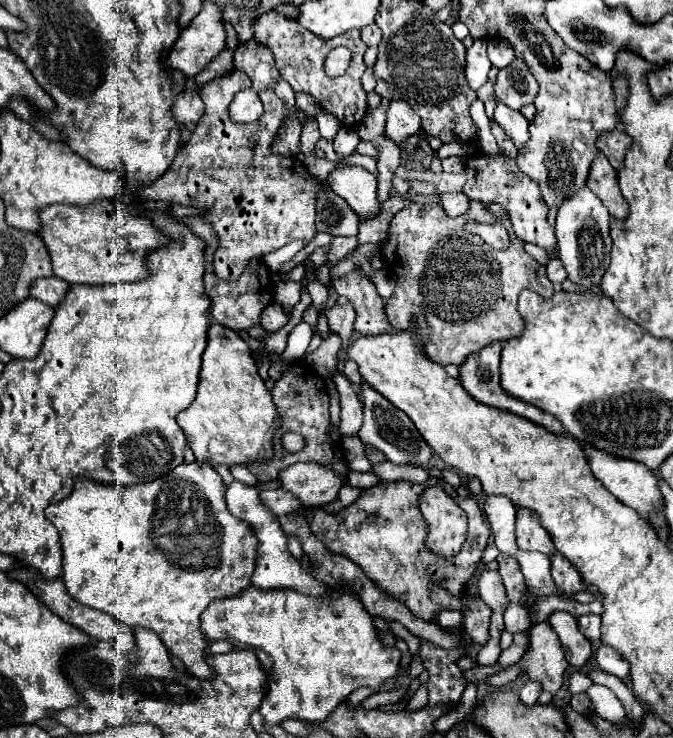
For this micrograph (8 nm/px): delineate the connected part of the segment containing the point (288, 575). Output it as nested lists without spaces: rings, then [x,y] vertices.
[[[232,481],[226,489],[226,505],[228,505],[228,511],[234,515],[234,517],[242,517],[242,521],[250,523],[254,527],[254,533],[260,541],[260,547],[258,547],[258,559],[256,559],[256,571],[252,575],[252,585],[254,587],[260,587],[260,589],[282,589],[282,587],[290,587],[290,589],[296,589],[304,595],[310,595],[310,597],[324,597],[328,595],[328,587],[326,583],[314,579],[314,575],[306,569],[302,569],[300,561],[296,561],[288,547],[286,547],[286,537],[280,529],[280,523],[278,519],[268,513],[266,507],[262,507],[260,499],[258,499],[258,489],[256,487],[248,487],[240,481]]]

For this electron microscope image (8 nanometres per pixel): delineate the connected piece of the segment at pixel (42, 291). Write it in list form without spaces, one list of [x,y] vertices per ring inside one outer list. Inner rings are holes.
[[[48,277],[48,279],[36,279],[30,287],[30,295],[42,303],[46,303],[48,307],[56,309],[62,299],[66,297],[70,285],[58,277]]]

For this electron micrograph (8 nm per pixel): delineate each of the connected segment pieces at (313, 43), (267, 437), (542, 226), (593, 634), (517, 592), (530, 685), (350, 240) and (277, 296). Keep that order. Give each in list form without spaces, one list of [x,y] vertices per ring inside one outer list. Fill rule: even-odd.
[[[266,11],[266,13],[258,15],[254,19],[252,27],[254,27],[254,39],[274,53],[274,61],[276,61],[276,67],[280,69],[280,75],[292,85],[294,91],[310,93],[320,103],[320,107],[326,109],[328,113],[336,115],[342,125],[360,125],[362,123],[362,115],[366,115],[366,111],[368,111],[366,91],[362,89],[362,83],[360,83],[360,77],[366,71],[366,63],[364,63],[366,45],[364,45],[364,41],[360,41],[358,33],[350,31],[340,37],[324,41],[322,37],[308,33],[308,29],[304,29],[296,19],[290,19],[278,11]],[[334,47],[348,47],[352,51],[350,67],[340,77],[330,77],[324,71],[324,61]]]
[[[220,323],[210,325],[208,345],[202,355],[202,369],[200,369],[196,399],[188,409],[178,413],[176,417],[182,431],[190,437],[190,445],[196,455],[196,461],[210,461],[212,465],[232,467],[236,463],[264,461],[272,457],[272,435],[280,427],[280,417],[272,403],[270,391],[264,387],[264,381],[258,375],[258,365],[254,363],[250,353],[252,351],[248,343],[234,329],[222,327]]]
[[[476,151],[474,155],[468,157],[466,169],[468,169],[468,183],[464,185],[464,193],[468,195],[468,199],[504,205],[510,215],[512,229],[514,229],[516,237],[542,247],[548,255],[552,255],[556,251],[558,241],[554,235],[554,227],[548,223],[548,205],[540,197],[540,189],[534,185],[534,181],[524,177],[518,171],[514,159],[502,161],[502,159],[488,157],[482,151]]]
[[[580,615],[578,629],[584,637],[588,637],[592,643],[600,643],[600,617],[598,615]]]
[[[498,555],[496,561],[498,561],[498,573],[504,579],[504,587],[506,587],[510,603],[520,603],[520,597],[526,591],[524,577],[520,573],[520,565],[510,555]]]
[[[526,681],[526,685],[524,685],[522,691],[520,691],[520,701],[522,701],[526,707],[532,707],[532,705],[538,703],[538,695],[540,695],[540,691],[542,691],[542,687],[540,687],[538,683],[534,683],[534,681]]]
[[[332,237],[328,245],[328,263],[334,267],[358,247],[358,237]]]
[[[277,281],[275,283],[274,299],[282,307],[292,309],[300,301],[300,291],[302,291],[302,281],[284,283]]]

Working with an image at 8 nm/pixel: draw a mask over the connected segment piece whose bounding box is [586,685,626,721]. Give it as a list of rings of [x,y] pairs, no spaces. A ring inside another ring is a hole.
[[[592,685],[586,693],[588,693],[588,697],[590,697],[592,705],[594,705],[594,711],[600,713],[600,717],[606,717],[608,721],[624,717],[624,713],[626,713],[624,707],[620,705],[618,697],[608,687]]]

